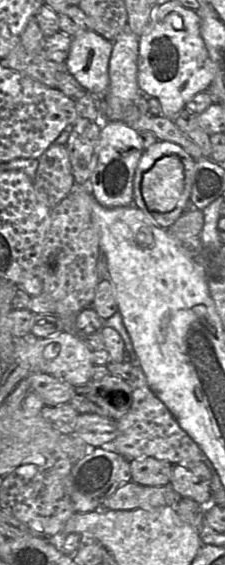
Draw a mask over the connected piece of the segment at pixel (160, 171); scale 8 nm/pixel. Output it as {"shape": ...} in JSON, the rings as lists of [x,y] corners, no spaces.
{"shape":[[[176,156],[158,159],[143,174],[141,194],[150,211],[172,211],[184,189],[184,166]]]}

